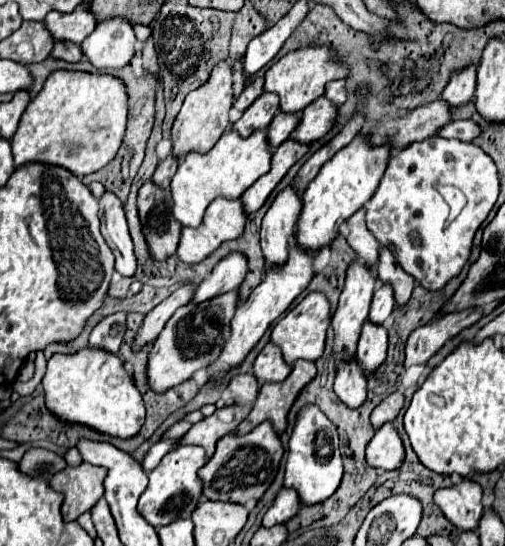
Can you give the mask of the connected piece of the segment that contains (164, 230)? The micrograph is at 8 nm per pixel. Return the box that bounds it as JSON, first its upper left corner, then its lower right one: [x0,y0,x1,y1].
[137,181,181,261]

